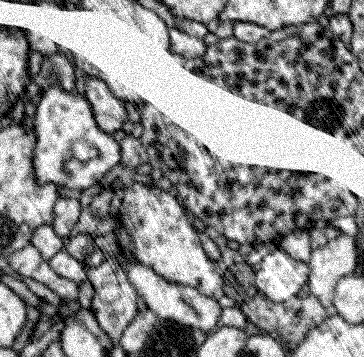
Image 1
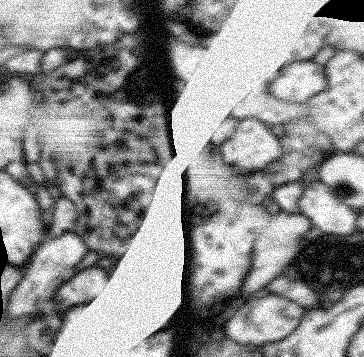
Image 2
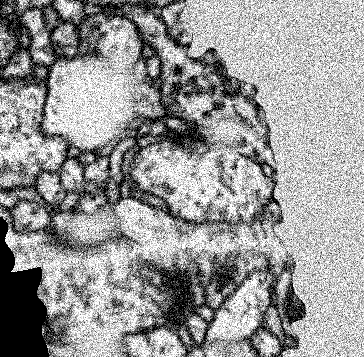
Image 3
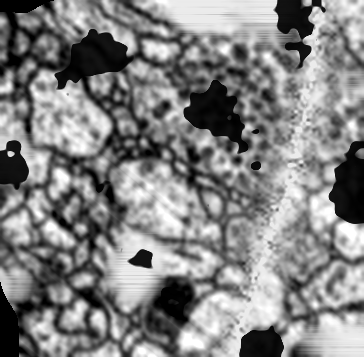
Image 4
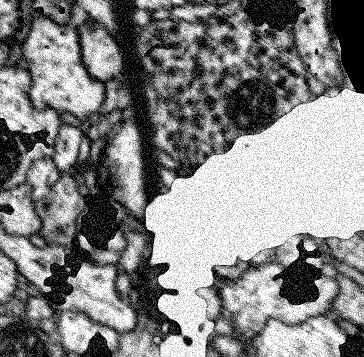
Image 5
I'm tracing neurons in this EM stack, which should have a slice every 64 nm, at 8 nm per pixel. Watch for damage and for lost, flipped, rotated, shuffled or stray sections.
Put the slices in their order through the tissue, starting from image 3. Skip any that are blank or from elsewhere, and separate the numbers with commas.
3, 4, 1, 2, 5

